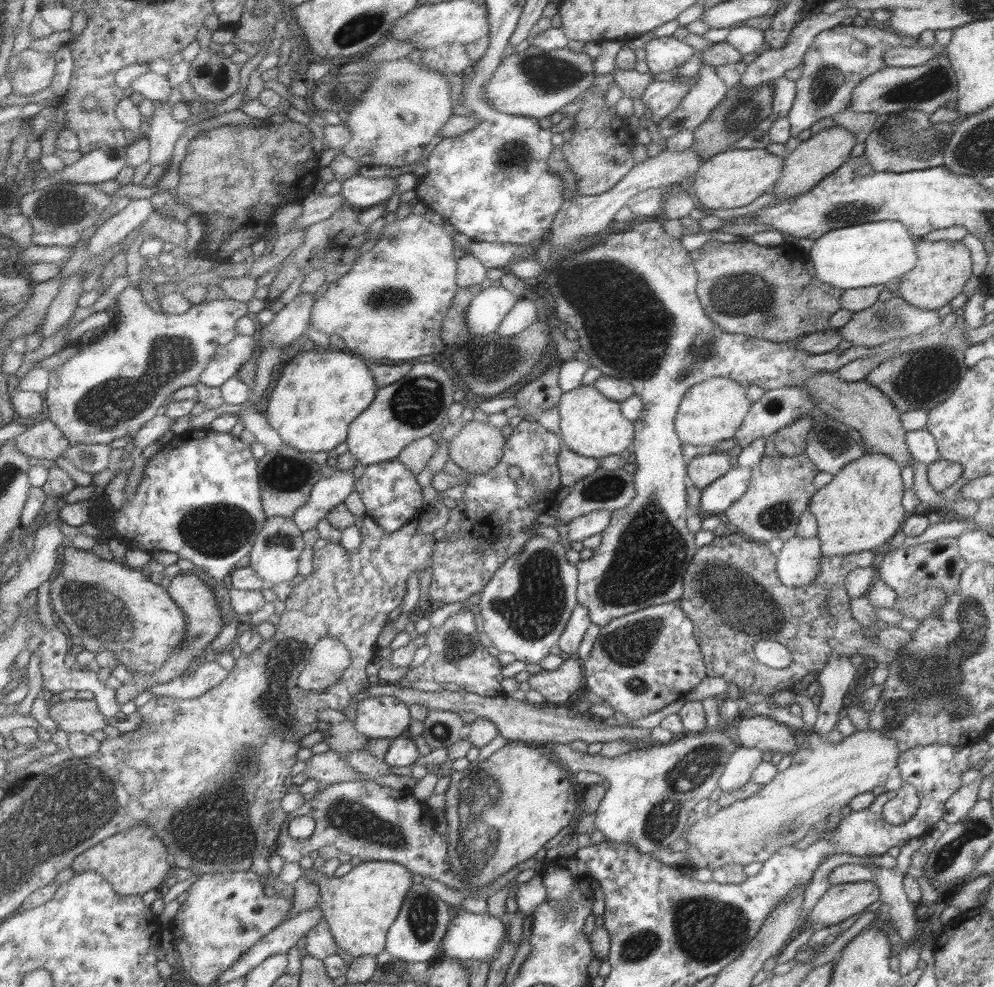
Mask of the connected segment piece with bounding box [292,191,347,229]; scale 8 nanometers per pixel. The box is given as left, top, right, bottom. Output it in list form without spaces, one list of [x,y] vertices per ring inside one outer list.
[[[309,191],[304,198],[300,199],[302,206],[301,215],[295,219],[292,229],[305,228],[321,220],[325,220],[342,206],[346,206],[346,200],[339,194],[315,195]]]

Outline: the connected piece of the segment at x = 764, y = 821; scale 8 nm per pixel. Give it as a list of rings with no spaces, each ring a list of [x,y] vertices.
[[[859,730],[840,743],[826,742],[814,733],[808,734],[806,748],[798,746],[791,764],[749,799],[719,808],[713,816],[704,813],[685,830],[683,839],[690,844],[685,852],[686,866],[710,869],[723,864],[763,863],[782,846],[801,840],[815,821],[836,814],[857,794],[870,792],[895,774],[899,750],[897,744],[879,732]]]

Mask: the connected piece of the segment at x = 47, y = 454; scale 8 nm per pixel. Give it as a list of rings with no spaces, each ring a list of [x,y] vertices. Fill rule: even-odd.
[[[45,417],[33,423],[13,443],[35,462],[42,458],[57,460],[72,445],[61,428]]]

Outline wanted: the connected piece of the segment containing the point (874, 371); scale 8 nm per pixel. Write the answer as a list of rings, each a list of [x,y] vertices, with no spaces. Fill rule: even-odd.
[[[949,345],[934,348],[926,347],[919,350],[902,352],[887,358],[887,360],[882,360],[877,366],[874,366],[867,372],[864,381],[879,389],[900,413],[909,410],[925,410],[925,412],[928,412],[928,410],[943,402],[945,398],[951,396],[967,368],[964,363],[963,349]]]

